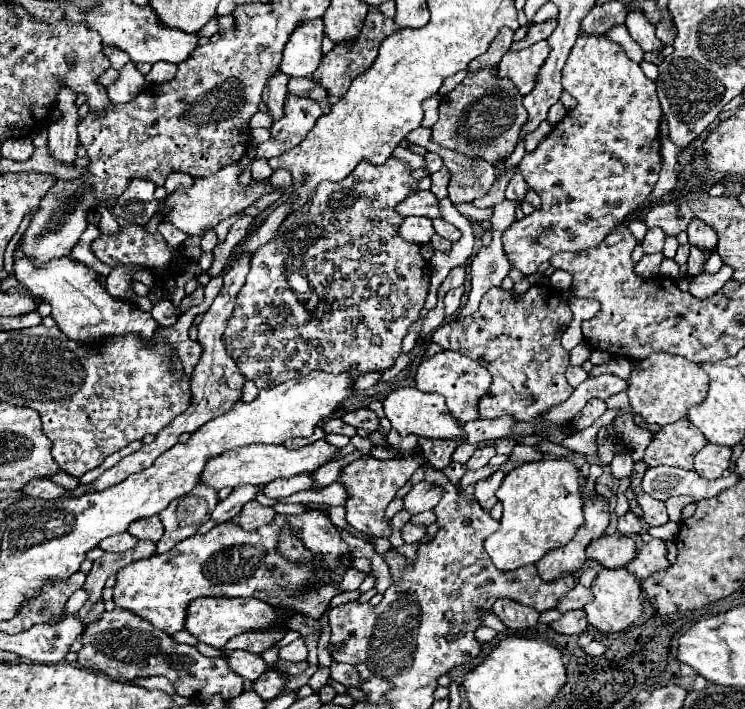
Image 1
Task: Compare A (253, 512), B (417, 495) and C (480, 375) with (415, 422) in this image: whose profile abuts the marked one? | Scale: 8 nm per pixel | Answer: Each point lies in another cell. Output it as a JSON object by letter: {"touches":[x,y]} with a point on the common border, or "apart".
{"A":"apart","B":"apart","C":{"touches":[444,402]}}

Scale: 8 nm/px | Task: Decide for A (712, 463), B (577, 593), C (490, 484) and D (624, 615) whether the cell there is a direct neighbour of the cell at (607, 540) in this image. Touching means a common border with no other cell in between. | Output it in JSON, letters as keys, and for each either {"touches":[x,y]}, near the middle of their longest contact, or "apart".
{"A":"apart","B":"apart","C":"apart","D":{"touches":[614,567]}}

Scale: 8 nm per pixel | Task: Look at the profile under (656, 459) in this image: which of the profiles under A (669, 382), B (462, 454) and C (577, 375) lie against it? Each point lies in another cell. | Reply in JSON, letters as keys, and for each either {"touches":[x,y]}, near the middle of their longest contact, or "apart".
{"A":{"touches":[670,423]},"B":"apart","C":"apart"}

